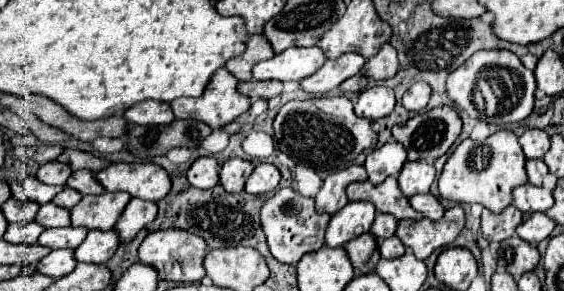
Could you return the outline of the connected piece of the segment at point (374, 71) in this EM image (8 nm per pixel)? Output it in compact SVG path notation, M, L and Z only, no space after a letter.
M387 42L381 46L381 50L367 60L367 64L363 66L361 74L373 78L373 80L387 80L387 78L393 78L399 70L399 58L397 58L397 52L395 48Z

